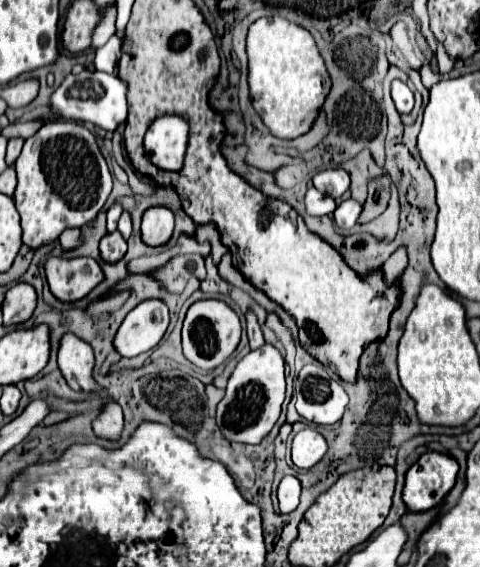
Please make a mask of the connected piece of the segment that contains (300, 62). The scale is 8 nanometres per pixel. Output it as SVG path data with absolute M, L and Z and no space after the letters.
M282 17L254 21L246 37L248 87L254 111L278 139L294 139L306 133L330 91L330 79L312 35Z

